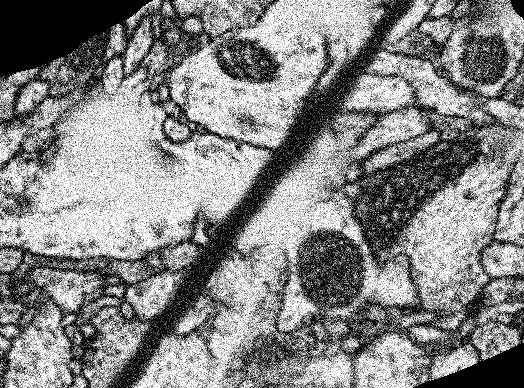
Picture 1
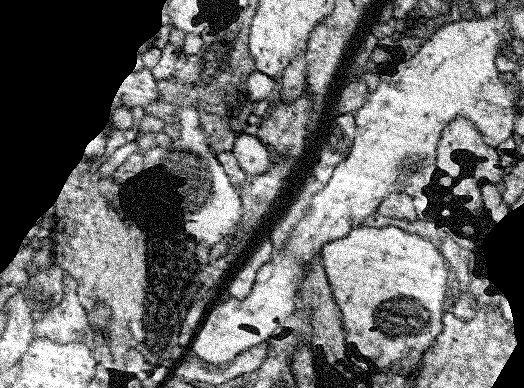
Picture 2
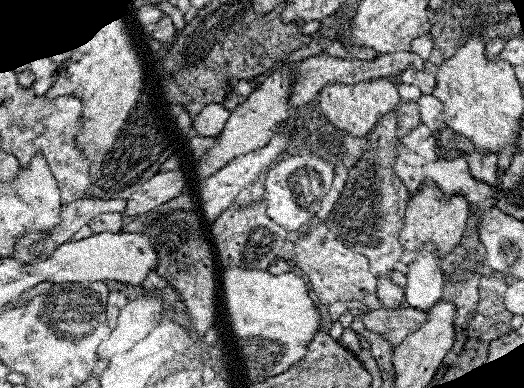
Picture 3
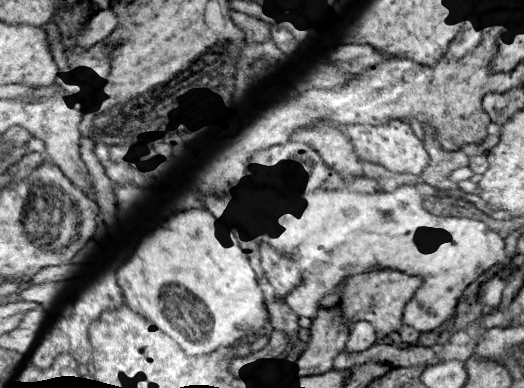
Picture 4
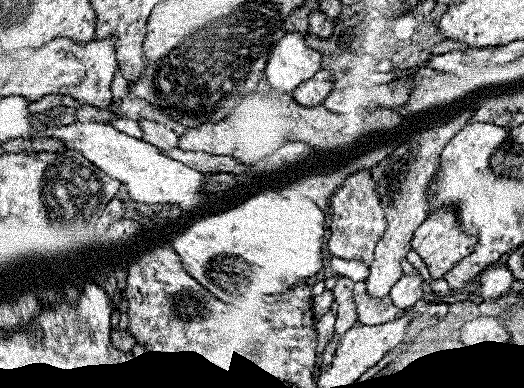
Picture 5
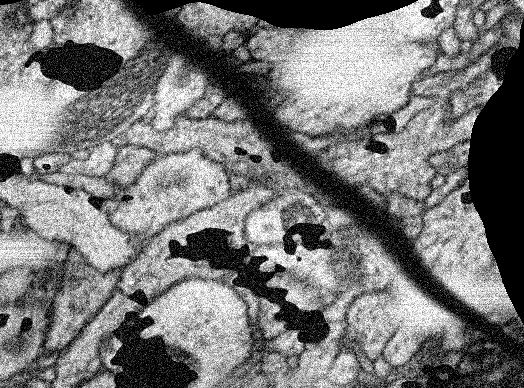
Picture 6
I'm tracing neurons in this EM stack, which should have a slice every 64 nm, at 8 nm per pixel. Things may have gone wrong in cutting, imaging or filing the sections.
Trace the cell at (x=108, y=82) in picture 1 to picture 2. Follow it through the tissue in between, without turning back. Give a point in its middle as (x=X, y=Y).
(x=496, y=207)

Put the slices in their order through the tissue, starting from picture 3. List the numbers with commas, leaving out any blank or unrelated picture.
3, 5, 6, 4, 2, 1

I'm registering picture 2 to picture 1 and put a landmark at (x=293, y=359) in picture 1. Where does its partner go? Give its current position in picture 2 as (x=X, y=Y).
(x=167, y=84)

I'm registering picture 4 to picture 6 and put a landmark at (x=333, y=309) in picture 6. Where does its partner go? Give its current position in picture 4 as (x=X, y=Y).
(x=336, y=280)

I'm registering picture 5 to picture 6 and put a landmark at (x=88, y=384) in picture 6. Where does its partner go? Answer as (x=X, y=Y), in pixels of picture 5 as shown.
(x=154, y=261)

